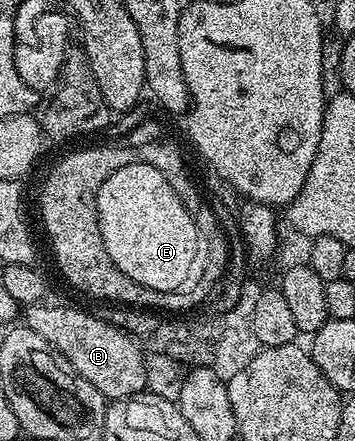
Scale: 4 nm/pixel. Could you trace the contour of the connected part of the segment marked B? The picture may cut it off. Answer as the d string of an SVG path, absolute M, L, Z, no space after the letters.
M40 302L26 309L25 326L40 338L45 338L53 350L57 350L85 378L93 382L97 390L108 401L124 400L126 396L140 395L147 384L147 367L144 351L135 344L127 332L115 324L86 312L83 308L70 308L67 304Z

